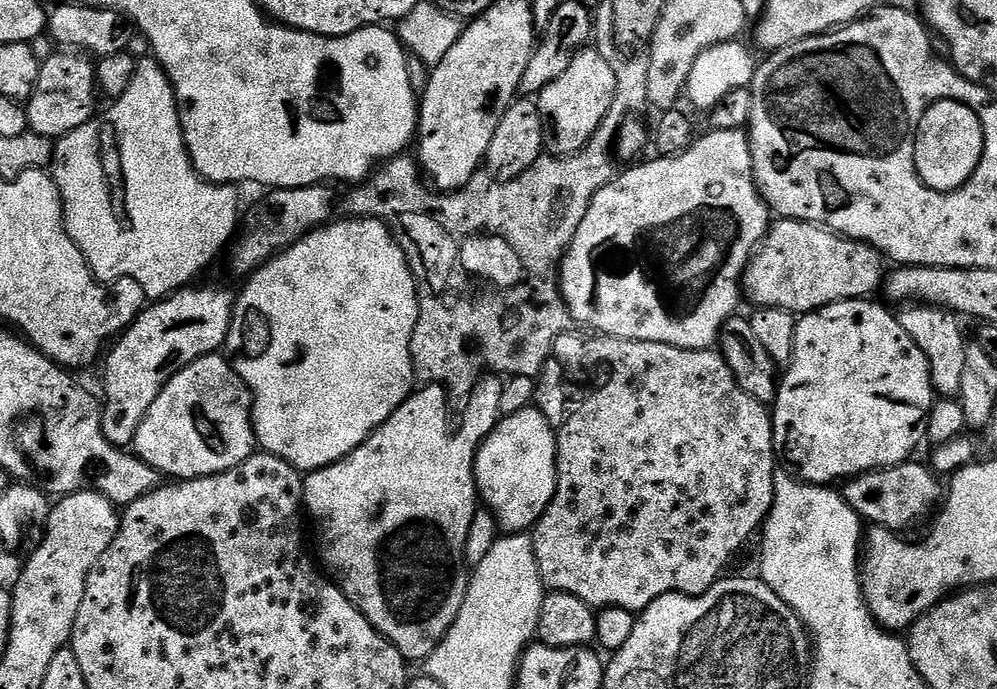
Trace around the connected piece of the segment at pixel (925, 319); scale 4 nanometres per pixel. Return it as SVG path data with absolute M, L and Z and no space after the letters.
M908 302L901 308L904 309L899 309L899 322L906 330L906 334L914 338L918 350L926 354L935 395L940 398L959 397L962 386L962 369L966 362L966 350L970 344L969 341L964 341L964 332L960 329L959 322L961 321L957 313L923 302Z

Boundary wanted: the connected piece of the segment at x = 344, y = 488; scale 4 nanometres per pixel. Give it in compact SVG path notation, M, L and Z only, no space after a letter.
M429 384L413 391L407 400L403 400L390 414L390 418L380 428L377 428L367 440L362 442L346 458L334 462L330 466L309 472L303 477L304 508L317 520L316 536L320 539L320 556L324 559L323 567L327 575L346 594L350 602L360 613L375 626L404 655L405 661L423 662L429 654L439 646L442 638L454 626L454 618L458 618L458 610L462 610L462 602L468 589L469 569L466 567L464 547L474 522L474 514L478 510L478 493L476 491L476 449L466 446L454 434L454 428L448 425L448 403L450 397L438 384Z

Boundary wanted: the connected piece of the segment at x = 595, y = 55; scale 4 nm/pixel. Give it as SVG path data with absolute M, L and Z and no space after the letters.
M585 46L570 66L566 66L566 74L562 78L554 78L550 86L546 86L538 94L536 105L542 114L542 134L547 155L572 156L580 152L594 138L594 130L606 118L606 110L616 97L616 79L614 70L610 70L610 62L602 58L602 54L592 46Z

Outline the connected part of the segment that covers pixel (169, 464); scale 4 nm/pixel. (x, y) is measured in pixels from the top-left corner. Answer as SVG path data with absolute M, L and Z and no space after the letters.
M213 354L190 362L190 366L170 378L170 382L162 390L162 394L154 398L154 406L146 410L146 418L142 418L138 426L134 452L156 472L182 481L230 470L246 462L246 458L252 456L256 447L256 432L252 429L252 392L232 368L231 359Z

